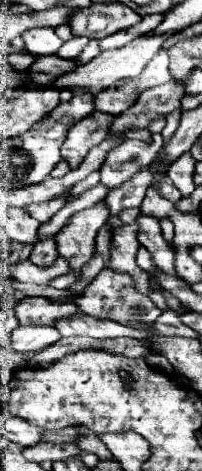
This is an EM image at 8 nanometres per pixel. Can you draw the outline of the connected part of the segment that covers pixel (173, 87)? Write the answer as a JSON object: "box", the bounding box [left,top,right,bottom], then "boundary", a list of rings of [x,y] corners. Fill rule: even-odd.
{"box":[110,80,184,136],"boundary":[[[174,80],[164,86],[154,86],[144,90],[134,102],[134,106],[130,106],[128,110],[124,110],[120,116],[114,118],[110,134],[118,136],[126,128],[146,128],[148,122],[152,122],[160,114],[180,110],[182,90],[184,90],[182,84]]]}

